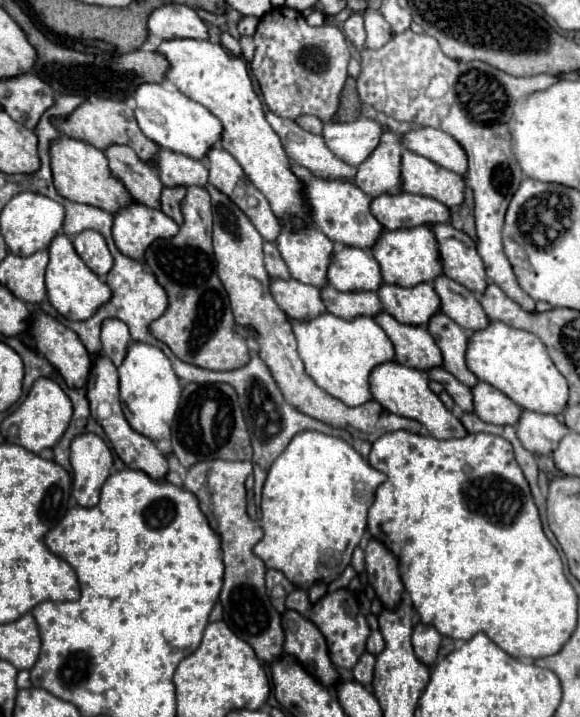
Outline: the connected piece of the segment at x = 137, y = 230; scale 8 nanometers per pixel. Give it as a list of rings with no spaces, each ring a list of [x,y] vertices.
[[[132,202],[114,214],[112,236],[118,250],[134,260],[144,260],[146,248],[160,238],[174,238],[180,226],[164,212]]]

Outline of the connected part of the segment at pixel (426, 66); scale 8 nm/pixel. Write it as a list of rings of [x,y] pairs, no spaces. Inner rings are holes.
[[[412,30],[396,34],[380,50],[362,50],[362,72],[356,80],[362,102],[396,120],[444,130],[462,144],[468,154],[468,174],[464,182],[474,190],[476,200],[474,218],[478,254],[486,264],[488,278],[528,312],[534,312],[534,300],[518,286],[502,248],[504,214],[522,182],[520,164],[512,154],[512,134],[508,124],[518,100],[546,90],[558,80],[560,78],[548,74],[516,78],[478,60],[452,60],[440,50],[432,36],[414,34]]]

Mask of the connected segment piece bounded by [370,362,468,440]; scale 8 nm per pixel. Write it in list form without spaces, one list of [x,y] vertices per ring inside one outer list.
[[[386,362],[380,364],[378,368],[374,368],[372,376],[370,376],[370,390],[376,402],[380,402],[386,410],[404,416],[404,418],[412,418],[418,420],[430,436],[438,438],[438,440],[450,440],[450,438],[464,438],[468,432],[464,428],[464,424],[460,422],[460,418],[454,416],[452,410],[448,410],[440,398],[428,388],[428,376],[420,370],[414,368],[406,368],[398,362]]]

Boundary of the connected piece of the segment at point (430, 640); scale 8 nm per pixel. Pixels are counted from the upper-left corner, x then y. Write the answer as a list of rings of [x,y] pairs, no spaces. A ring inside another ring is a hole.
[[[422,622],[416,624],[414,634],[412,634],[412,646],[414,646],[416,658],[422,664],[430,666],[438,656],[440,640],[442,640],[442,636],[436,632],[434,626],[428,626],[428,624],[422,624]]]

